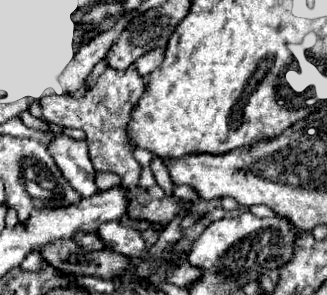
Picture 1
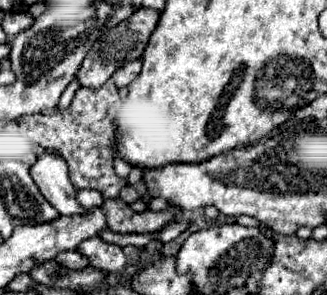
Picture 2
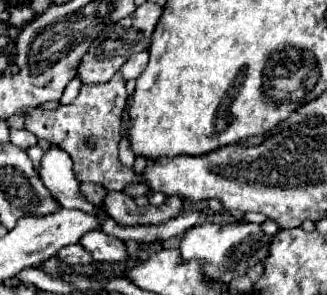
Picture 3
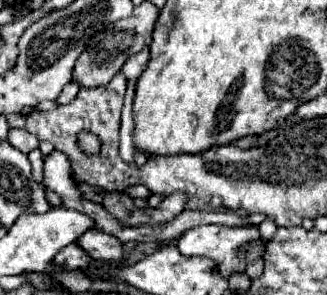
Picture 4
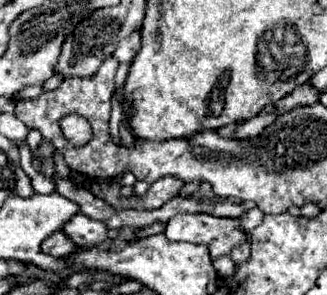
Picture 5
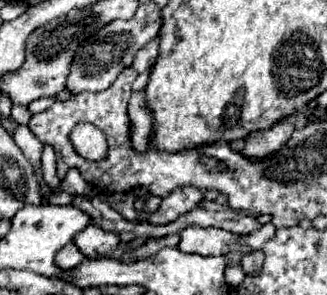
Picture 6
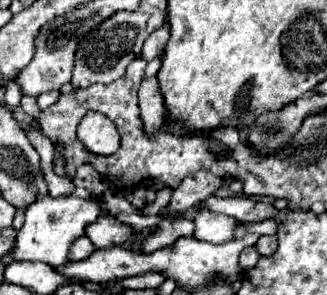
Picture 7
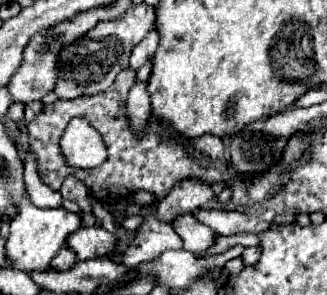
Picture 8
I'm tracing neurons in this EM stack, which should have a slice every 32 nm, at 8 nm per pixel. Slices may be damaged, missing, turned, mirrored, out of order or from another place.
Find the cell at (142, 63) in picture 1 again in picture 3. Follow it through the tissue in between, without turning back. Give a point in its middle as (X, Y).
(138, 64)

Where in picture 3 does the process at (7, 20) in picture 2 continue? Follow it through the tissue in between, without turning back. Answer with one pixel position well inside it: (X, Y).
(18, 14)

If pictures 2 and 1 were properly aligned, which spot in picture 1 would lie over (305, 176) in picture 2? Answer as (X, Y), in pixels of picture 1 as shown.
(325, 171)

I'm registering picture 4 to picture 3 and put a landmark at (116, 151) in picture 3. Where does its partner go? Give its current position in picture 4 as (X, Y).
(116, 151)

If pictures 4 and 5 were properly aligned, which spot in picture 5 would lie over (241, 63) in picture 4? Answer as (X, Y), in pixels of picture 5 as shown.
(231, 51)

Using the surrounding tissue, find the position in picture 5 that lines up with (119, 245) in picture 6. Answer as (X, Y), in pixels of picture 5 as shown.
(106, 232)

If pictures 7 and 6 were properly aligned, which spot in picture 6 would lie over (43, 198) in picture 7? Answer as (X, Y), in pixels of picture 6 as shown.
(30, 205)

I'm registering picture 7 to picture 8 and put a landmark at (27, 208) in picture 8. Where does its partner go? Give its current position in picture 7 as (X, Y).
(42, 198)

